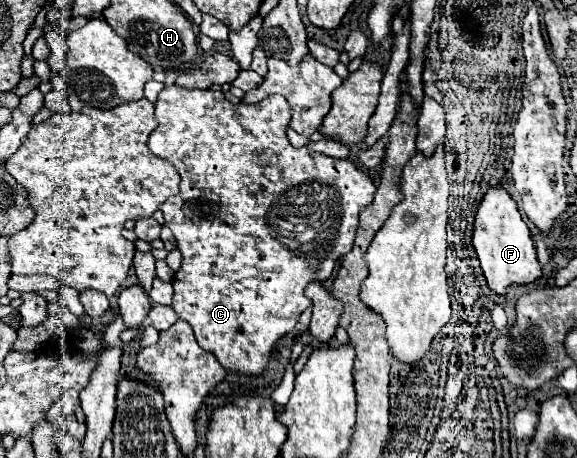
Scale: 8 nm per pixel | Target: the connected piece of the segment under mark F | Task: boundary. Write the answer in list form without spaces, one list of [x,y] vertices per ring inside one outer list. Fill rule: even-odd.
[[[489,188],[483,202],[479,204],[475,216],[475,232],[473,232],[473,246],[481,260],[483,274],[487,278],[487,286],[495,294],[505,294],[505,290],[513,284],[533,284],[541,278],[539,260],[535,254],[535,246],[531,240],[531,232],[523,222],[517,204],[513,198],[501,188]]]

